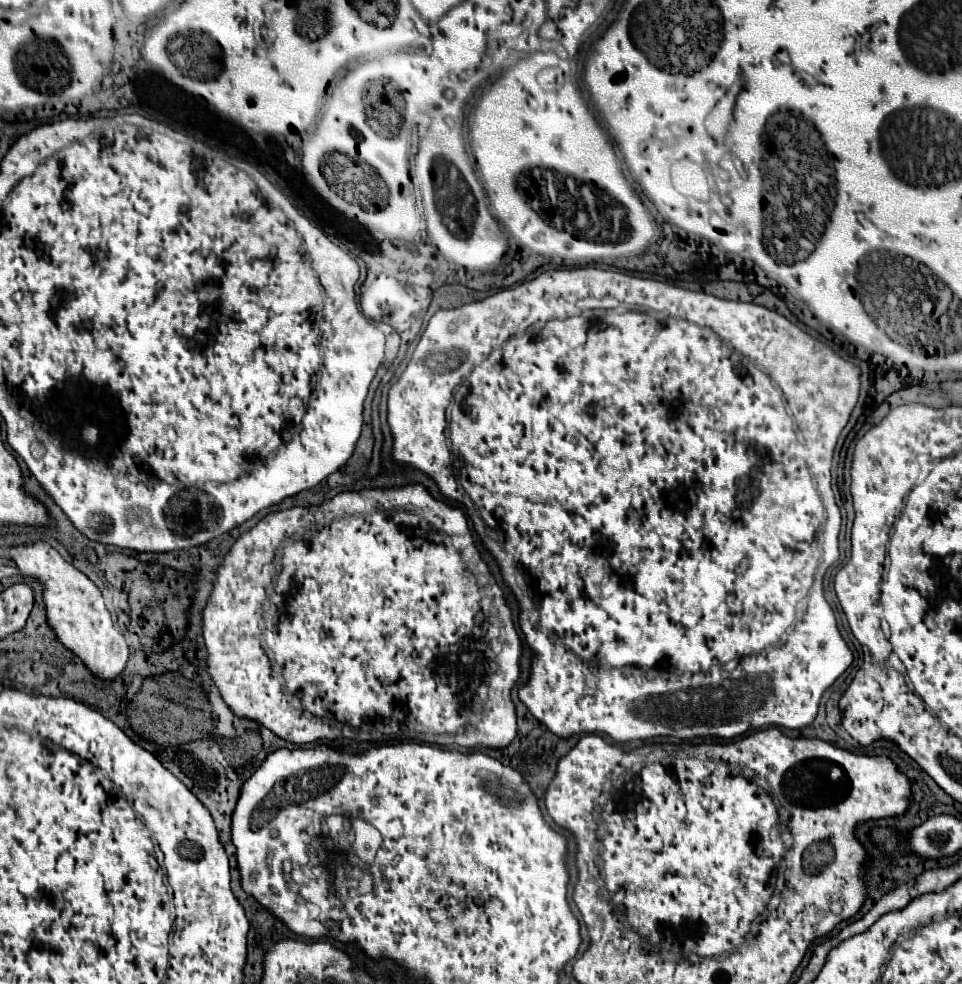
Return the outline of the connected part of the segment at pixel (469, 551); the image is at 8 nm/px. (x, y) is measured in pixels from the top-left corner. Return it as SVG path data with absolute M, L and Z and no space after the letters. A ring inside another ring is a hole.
M409 484L409 486L401 486L401 488L387 488L387 490L369 488L369 490L361 490L361 492L339 494L331 502L331 510L329 512L325 510L325 518L327 518L327 522L331 522L335 518L335 522L331 522L325 528L307 526L303 536L293 538L291 542L285 542L285 546L283 546L285 536L289 536L297 528L303 528L303 524L311 524L313 516L309 516L305 520L305 510L301 510L301 508L271 512L263 520L259 520L251 530L243 532L235 540L235 544L231 546L227 556L223 558L223 564L219 564L215 568L213 590L201 612L201 622L203 622L201 630L203 630L205 648L207 648L207 658L205 658L207 674L211 676L213 684L217 686L217 690L219 690L223 702L229 706L229 710L237 718L253 720L253 722L265 726L267 730L271 730L273 734L277 734L279 738L293 742L293 744L311 744L317 740L339 740L339 738L349 738L349 740L357 740L357 742L373 742L375 736L379 740L379 734L393 738L393 736L403 734L403 730L407 728L409 740L421 740L421 742L439 744L439 746L447 746L447 744L455 742L455 746L463 746L463 734L465 734L467 748L473 748L473 746L485 746L485 748L493 748L493 750L507 748L515 740L515 734L517 734L517 712L515 712L515 704L511 700L511 690L517 684L519 674L521 674L519 664L521 664L523 644L517 636L510 607L505 602L495 600L493 596L490 570L473 544L473 538L467 530L467 520L465 520L463 512L445 502L427 500L425 490L421 486ZM397 508L417 508L417 510L429 508L437 514L437 518L442 520L442 526L441 520L437 520L431 512L427 516L425 512L397 510ZM271 591L277 592L283 598L281 606L278 607L271 603ZM415 656L419 656L419 662L415 664L415 660L413 660L413 664L411 664L411 658L415 658ZM271 658L281 668L275 675L273 675ZM297 698L301 700L301 708L298 705L293 706Z

